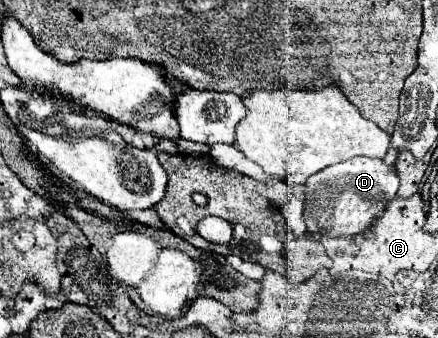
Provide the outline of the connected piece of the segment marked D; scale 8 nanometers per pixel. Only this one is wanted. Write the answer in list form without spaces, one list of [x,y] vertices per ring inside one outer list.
[[[355,156],[313,174],[305,184],[305,222],[309,234],[327,236],[365,236],[373,238],[373,222],[397,196],[399,178],[391,166],[379,158]]]

